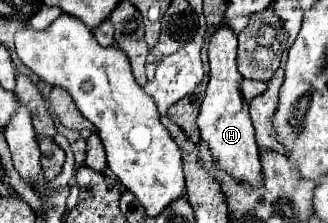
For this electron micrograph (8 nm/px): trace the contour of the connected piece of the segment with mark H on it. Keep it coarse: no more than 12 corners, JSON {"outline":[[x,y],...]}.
{"outline":[[225,25],[209,43],[201,139],[235,179],[261,163]]}

